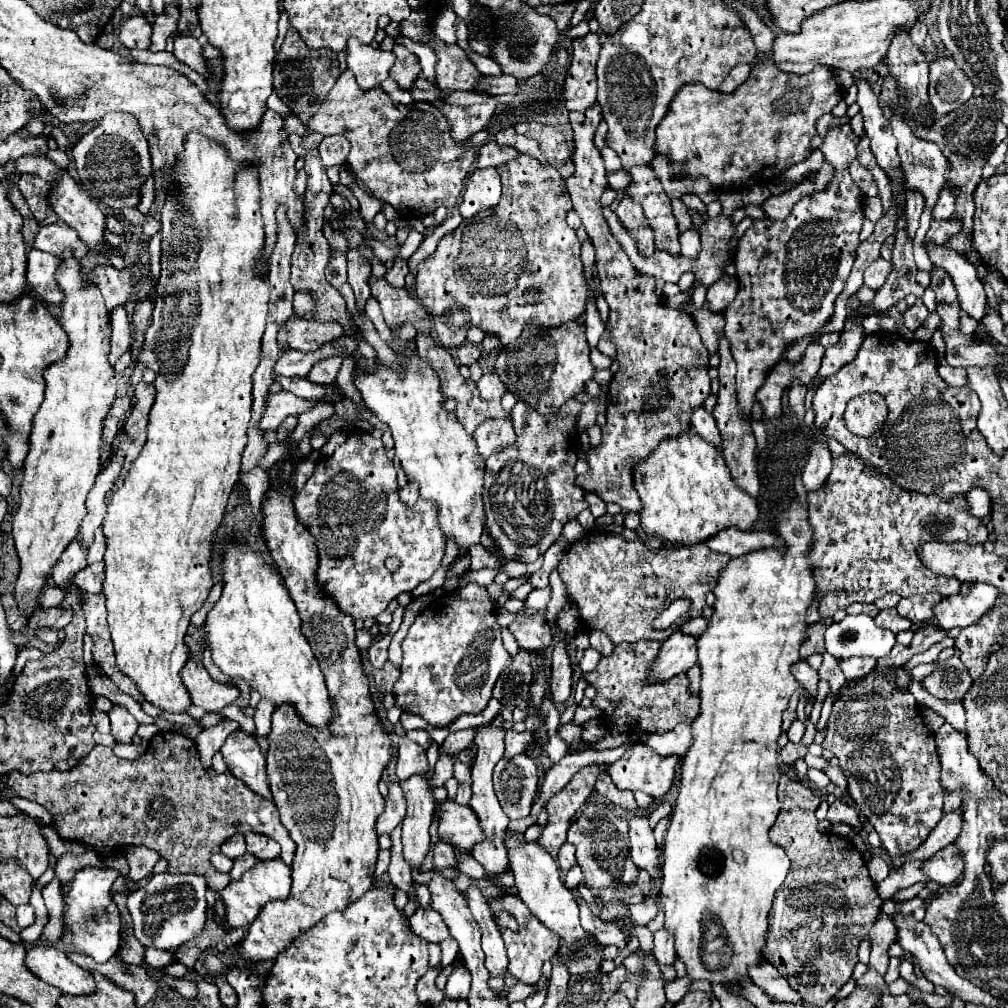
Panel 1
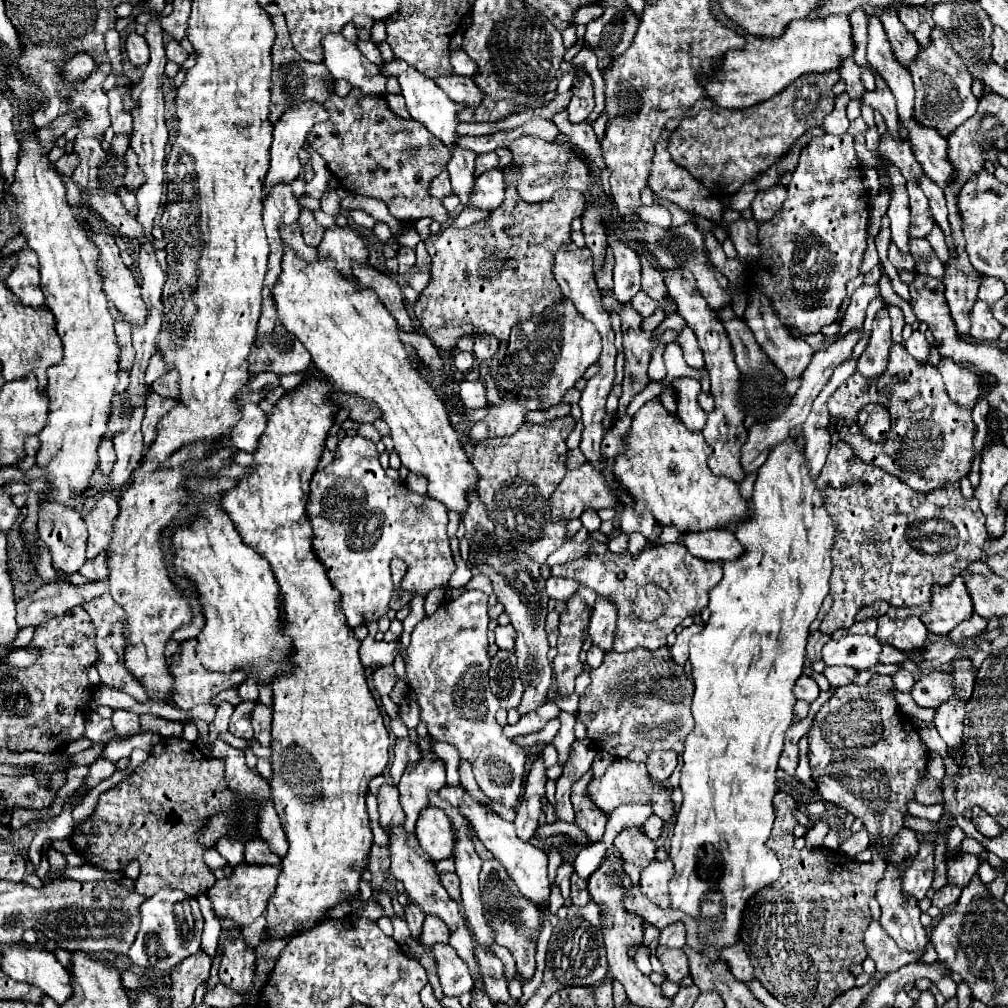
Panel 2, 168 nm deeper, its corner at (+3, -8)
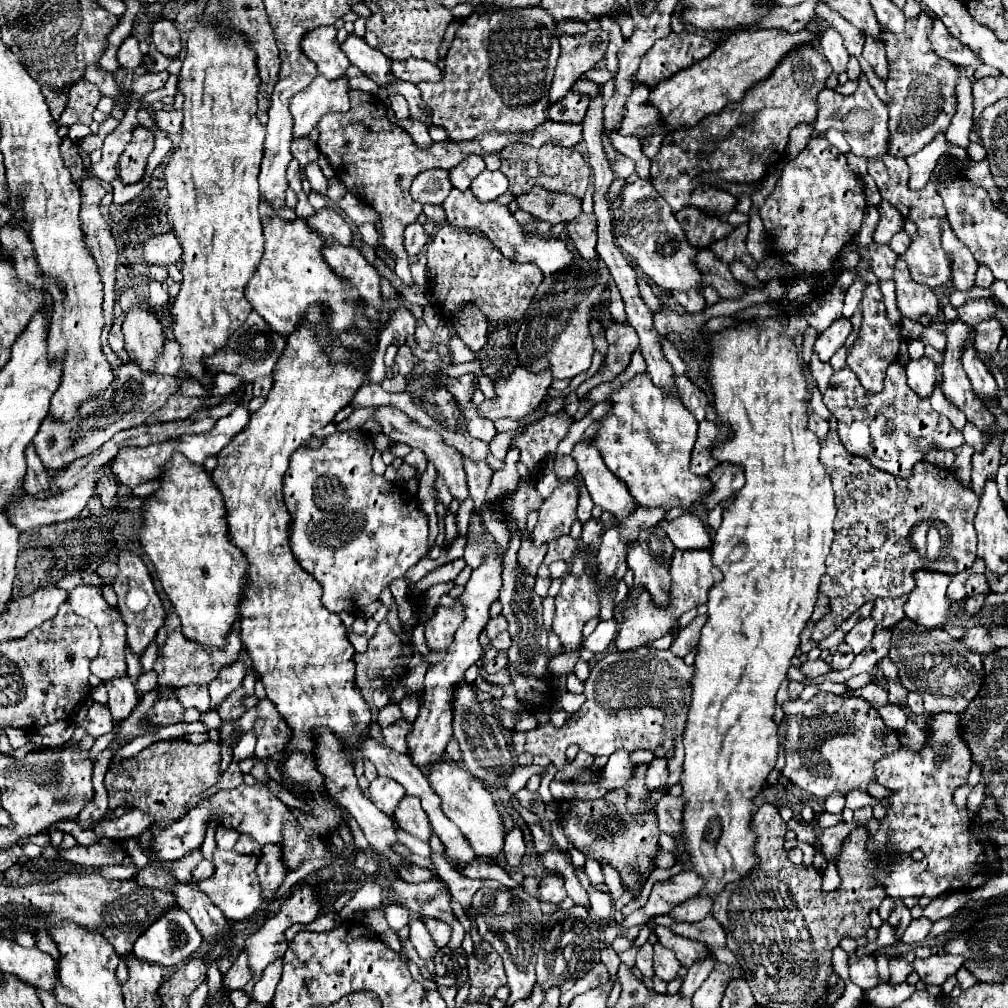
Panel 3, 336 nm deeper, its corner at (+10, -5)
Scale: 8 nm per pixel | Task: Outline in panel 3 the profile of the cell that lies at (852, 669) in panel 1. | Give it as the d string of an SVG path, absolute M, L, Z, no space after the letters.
M816 659L816 661L806 661L800 665L800 671L808 677L822 677L822 675L828 675L832 673L832 665L824 659Z

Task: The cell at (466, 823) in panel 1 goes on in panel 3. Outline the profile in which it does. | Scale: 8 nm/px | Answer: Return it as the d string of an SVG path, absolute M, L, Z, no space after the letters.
M406 795L400 805L394 811L394 819L398 823L398 827L422 841L428 843L430 839L430 821L428 815L424 813L424 809L420 807L420 799L416 799L414 795Z

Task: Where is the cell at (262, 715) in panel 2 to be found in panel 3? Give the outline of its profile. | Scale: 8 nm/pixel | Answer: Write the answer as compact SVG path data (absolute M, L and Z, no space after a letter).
M260 699L254 709L258 711L258 719L254 723L254 735L258 739L254 755L258 759L266 759L284 751L284 743L288 743L288 727L284 727L284 719L276 715L272 701Z

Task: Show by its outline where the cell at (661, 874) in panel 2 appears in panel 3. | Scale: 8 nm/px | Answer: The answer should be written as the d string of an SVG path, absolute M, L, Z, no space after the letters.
M692 869L680 871L678 875L666 879L666 881L654 883L648 903L642 909L648 917L668 915L668 911L672 911L678 903L694 897L702 885L704 885L704 881L698 879L696 871L692 871Z

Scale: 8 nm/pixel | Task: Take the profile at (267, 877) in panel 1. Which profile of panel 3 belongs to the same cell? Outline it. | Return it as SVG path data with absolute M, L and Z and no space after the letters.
M216 849L214 853L214 875L198 881L198 889L204 891L212 903L230 919L230 921L244 921L250 919L258 907L262 905L262 887L256 875L256 863L258 857L254 855L240 855L236 851L220 851Z

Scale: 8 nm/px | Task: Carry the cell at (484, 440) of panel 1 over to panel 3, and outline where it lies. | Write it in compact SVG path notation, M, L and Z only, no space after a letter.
M516 367L508 377L500 377L494 381L494 399L484 399L476 405L480 417L490 421L508 417L522 419L530 411L538 407L538 403L546 397L546 389L552 385L552 375L530 373L528 369Z

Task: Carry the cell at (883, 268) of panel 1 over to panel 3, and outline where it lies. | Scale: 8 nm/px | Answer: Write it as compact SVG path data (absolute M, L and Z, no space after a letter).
M846 317L836 319L814 343L814 351L818 353L820 361L824 361L824 363L830 361L830 357L836 353L836 349L840 349L846 343L850 333L852 333L850 319L846 319Z

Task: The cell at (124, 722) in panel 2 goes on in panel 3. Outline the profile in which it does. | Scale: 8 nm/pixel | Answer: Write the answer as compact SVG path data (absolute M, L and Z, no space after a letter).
M128 677L114 679L112 683L106 683L106 689L108 689L108 697L110 697L108 709L112 713L112 721L122 723L138 703L136 689Z

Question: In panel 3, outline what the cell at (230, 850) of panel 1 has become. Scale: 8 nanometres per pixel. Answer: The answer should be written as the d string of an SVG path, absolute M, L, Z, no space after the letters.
M220 827L220 831L216 831L216 843L218 843L218 849L234 849L238 841L238 833L236 831L228 831L224 827Z

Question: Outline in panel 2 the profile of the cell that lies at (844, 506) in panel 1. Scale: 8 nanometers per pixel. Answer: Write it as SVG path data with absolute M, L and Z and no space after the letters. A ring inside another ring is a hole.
M837 442L829 450L827 462L817 478L817 486L825 494L825 508L831 514L837 528L831 574L833 608L821 622L823 634L833 634L839 628L849 628L851 622L855 622L855 614L863 606L873 604L877 600L885 600L897 608L927 604L931 600L931 588L935 582L949 584L953 576L963 572L971 562L981 560L981 550L987 540L985 516L979 510L977 498L965 498L961 494L959 482L943 484L941 488L929 494L919 494L899 478L877 468L875 464L865 464L853 454L847 442ZM923 520L941 522L941 542L929 542L929 538L921 538L919 528Z

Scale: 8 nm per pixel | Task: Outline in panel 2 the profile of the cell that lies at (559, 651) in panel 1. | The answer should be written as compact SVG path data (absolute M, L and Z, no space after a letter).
M573 594L567 600L567 606L561 614L559 622L559 642L557 642L557 658L553 662L557 690L561 696L571 696L575 690L575 678L583 672L583 664L579 660L579 652L583 646L583 632L589 626L591 608Z

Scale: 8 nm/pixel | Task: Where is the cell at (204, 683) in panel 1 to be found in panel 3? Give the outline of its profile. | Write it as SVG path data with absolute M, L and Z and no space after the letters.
M170 613L166 617L166 623L158 629L156 643L158 643L158 653L160 655L158 655L158 661L154 665L154 671L158 673L158 683L160 685L170 685L170 687L182 687L182 685L190 685L190 683L208 685L212 679L216 679L220 669L236 663L238 657L240 657L240 651L242 651L242 641L240 641L238 627L234 627L234 633L228 635L230 645L222 651L214 651L214 649L206 649L206 647L200 647L200 645L184 639L182 623L180 623L176 613Z

